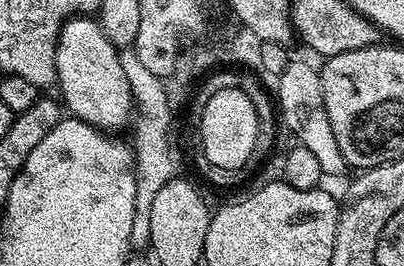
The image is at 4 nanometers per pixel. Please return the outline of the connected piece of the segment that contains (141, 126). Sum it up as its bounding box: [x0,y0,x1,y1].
[120,47,181,246]

